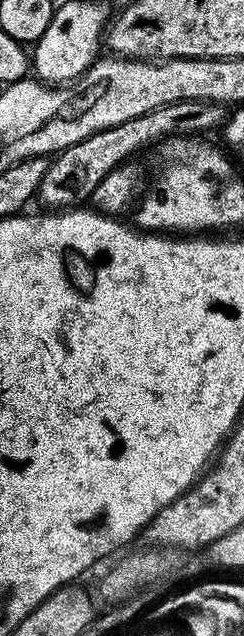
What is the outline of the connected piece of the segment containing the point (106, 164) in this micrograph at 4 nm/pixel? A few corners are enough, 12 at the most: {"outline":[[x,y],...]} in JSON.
{"outline":[[176,101],[57,152],[46,209],[85,204],[149,143],[219,130],[227,104]]}

